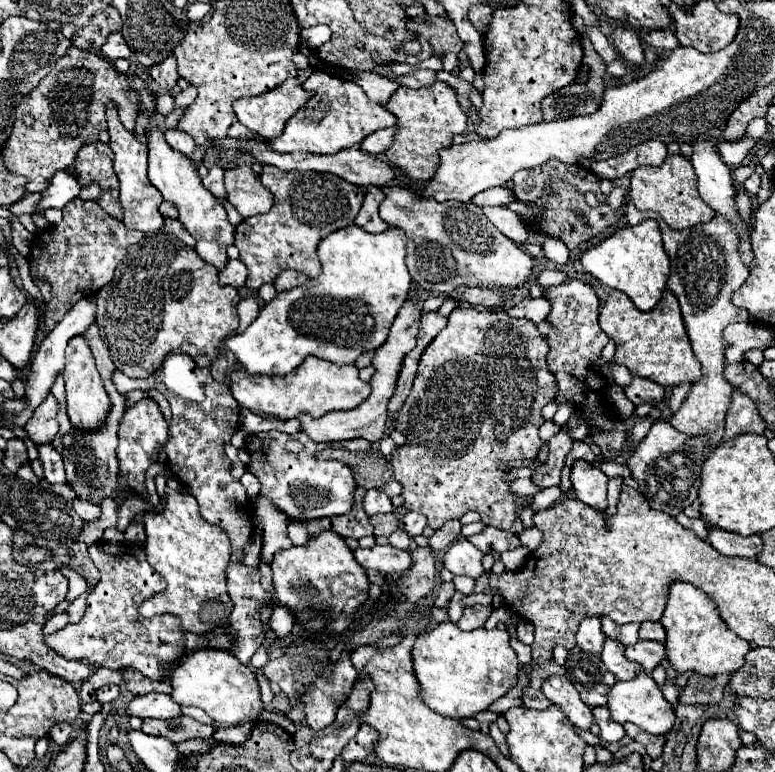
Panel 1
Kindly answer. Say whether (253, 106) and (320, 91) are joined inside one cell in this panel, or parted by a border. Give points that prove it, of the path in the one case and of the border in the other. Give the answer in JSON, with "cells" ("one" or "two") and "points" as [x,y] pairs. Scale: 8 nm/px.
{"cells":"two","points":[[257,138],[276,139],[281,136],[287,121],[311,98],[311,92],[308,92],[302,85]]}

